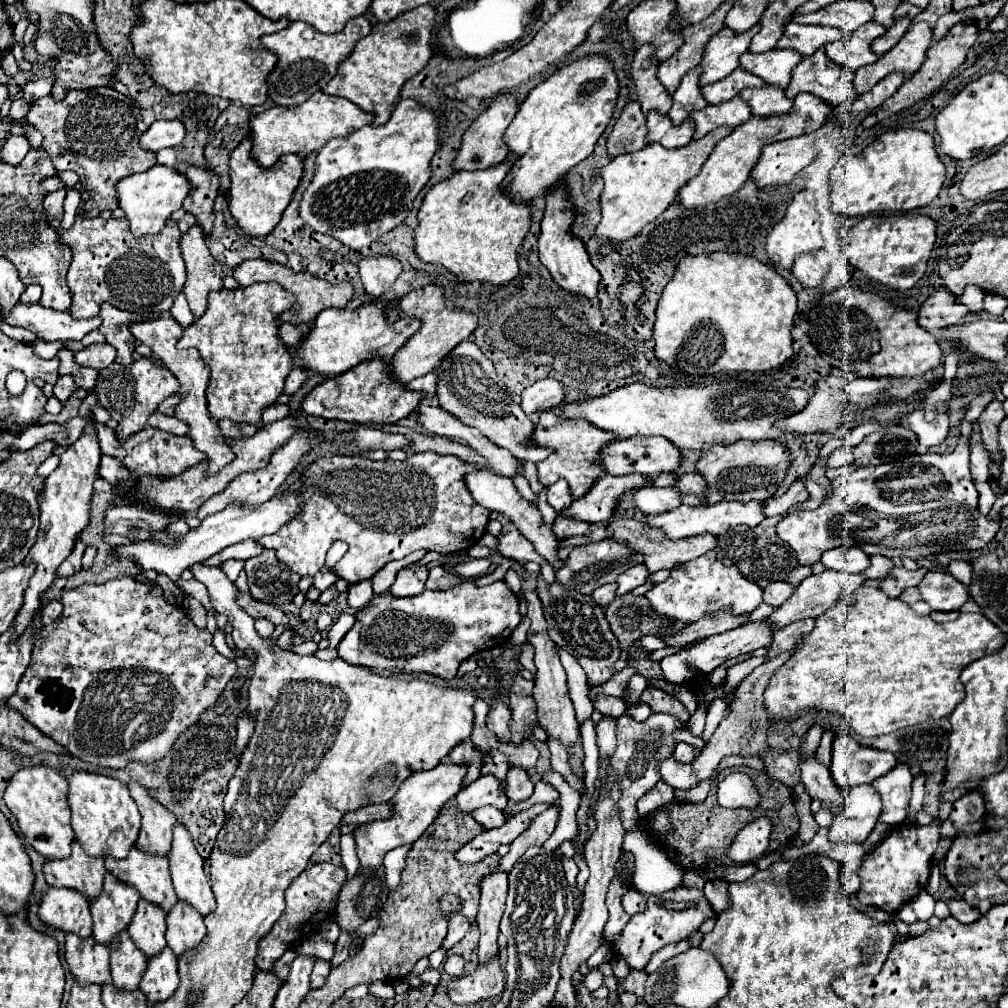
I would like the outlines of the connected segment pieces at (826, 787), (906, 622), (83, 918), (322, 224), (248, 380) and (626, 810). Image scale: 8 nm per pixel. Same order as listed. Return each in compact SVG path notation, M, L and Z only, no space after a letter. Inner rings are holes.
M799 751L799 769L801 769L801 783L805 785L807 793L813 799L819 799L825 807L839 807L843 803L841 793L837 793L837 785L833 783L829 769L817 761L815 755L803 759Z
M859 587L851 597L841 599L835 607L831 607L829 611L825 611L821 617L815 619L815 629L807 637L803 637L803 641L797 643L797 649L795 649L793 657L787 661L787 665L783 665L771 677L769 687L765 691L765 707L767 707L767 713L769 713L769 721L789 721L793 715L797 715L797 711L807 709L807 707L817 707L817 709L825 709L825 711L841 711L849 719L855 735L859 735L859 737L887 735L891 731L897 731L897 729L903 729L903 727L909 727L909 725L915 725L915 723L923 723L925 719L949 717L953 713L953 709L957 707L957 703L965 695L965 687L959 679L961 671L969 663L973 663L973 661L977 661L977 659L981 659L989 653L995 653L997 649L1003 649L1003 647L1005 647L1005 635L1001 633L1001 629L995 623L991 623L981 613L965 613L965 615L959 615L955 621L935 623L929 615L915 615L915 611L911 611L911 607L907 607L907 603L903 603L901 599L891 599L875 587Z
M51 887L39 907L39 919L49 929L59 929L63 933L75 933L81 939L91 935L91 911L87 899L65 887Z
M401 99L391 119L381 127L365 125L357 131L351 131L347 137L331 139L317 155L315 177L309 189L303 193L299 213L305 223L319 233L331 235L339 239L343 245L351 249L361 249L363 245L371 245L383 233L405 223L417 193L431 179L431 159L439 149L439 125L431 111L423 109L415 99Z
M277 283L209 293L205 315L183 331L177 349L195 347L211 365L211 383L207 387L211 417L259 423L263 409L271 407L283 393L293 363L289 349L279 339L279 315L291 309L293 303L295 297Z
M653 713L645 723L637 723L631 715L621 715L617 719L619 727L617 727L617 749L615 755L611 757L611 767L617 773L615 781L621 787L621 799L619 799L619 815L621 815L621 823L625 833L631 831L639 831L643 827L643 817L637 815L635 803L639 797L643 797L651 787L655 787L655 783L661 779L659 773L655 771L657 763L667 759L673 749L675 749L675 741L673 741L673 731L675 731L675 719L667 713Z

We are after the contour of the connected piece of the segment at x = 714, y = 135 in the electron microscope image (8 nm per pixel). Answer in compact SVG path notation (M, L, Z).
M717 127L711 131L711 135L693 139L689 145L679 149L665 149L661 143L647 143L635 153L625 153L611 159L611 163L601 169L605 187L601 193L603 219L597 225L597 235L613 241L627 241L635 237L647 223L655 221L675 201L679 189L699 173L699 167L707 161L717 141L729 133L731 127Z

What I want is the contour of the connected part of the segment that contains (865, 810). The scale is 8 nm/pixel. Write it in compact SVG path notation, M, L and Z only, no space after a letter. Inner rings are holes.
M859 785L851 789L851 801L843 815L835 817L829 839L833 843L855 841L863 843L873 831L881 815L881 799L873 785Z

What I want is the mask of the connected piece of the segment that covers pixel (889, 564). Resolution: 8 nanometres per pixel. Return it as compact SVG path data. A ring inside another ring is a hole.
M873 555L871 557L871 567L867 571L863 571L869 579L883 579L887 575L891 575L891 571L895 569L893 561L887 559L887 557L881 557L881 555Z

